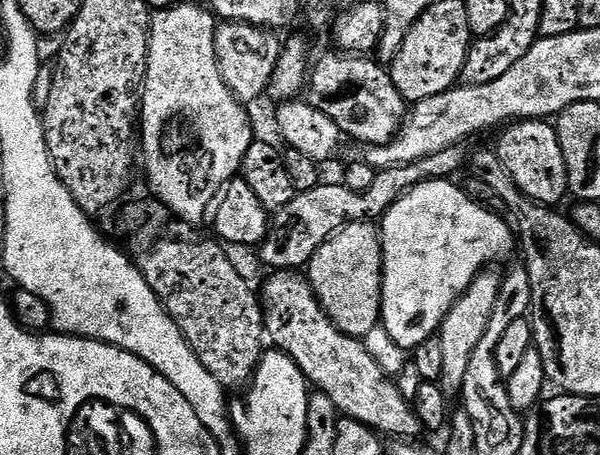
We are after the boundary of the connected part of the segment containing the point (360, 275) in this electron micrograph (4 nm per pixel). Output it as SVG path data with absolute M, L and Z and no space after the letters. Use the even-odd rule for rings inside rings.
M371 222L349 223L340 234L331 239L306 268L306 278L316 290L324 310L332 316L333 322L345 335L365 337L382 323L382 292L384 289L384 270L386 268L386 247L382 242L382 231Z

